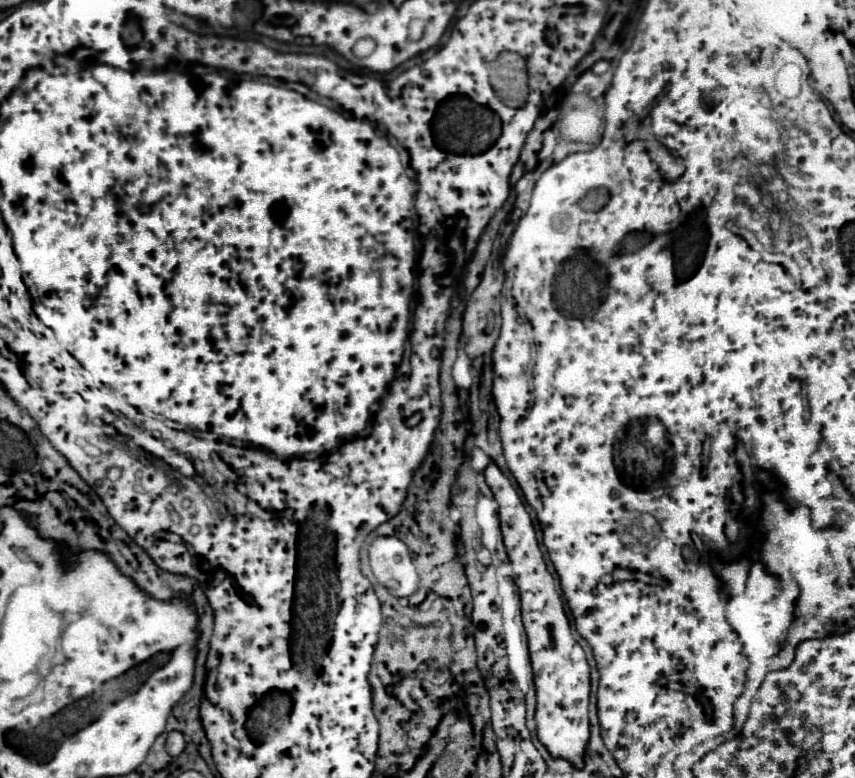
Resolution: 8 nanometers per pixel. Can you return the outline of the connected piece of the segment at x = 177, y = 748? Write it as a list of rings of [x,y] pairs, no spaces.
[[[172,731],[168,733],[168,739],[166,739],[166,751],[168,753],[182,753],[186,741],[184,741],[184,735],[178,733],[178,731]]]

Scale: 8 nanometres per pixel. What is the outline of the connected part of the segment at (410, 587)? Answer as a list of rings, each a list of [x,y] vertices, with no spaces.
[[[376,537],[368,547],[370,567],[380,585],[394,597],[408,597],[418,587],[418,573],[404,541],[396,537]]]

